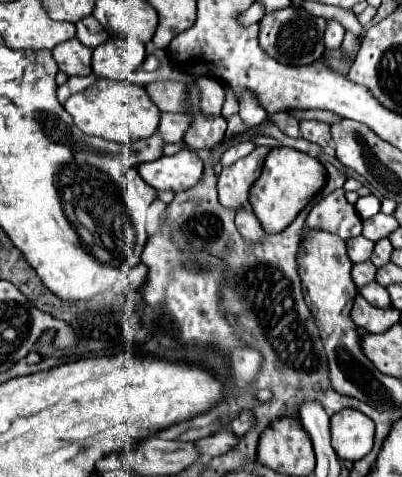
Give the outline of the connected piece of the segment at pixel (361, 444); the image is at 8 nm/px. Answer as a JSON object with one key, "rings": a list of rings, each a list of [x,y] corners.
{"rings":[[[340,410],[332,416],[332,448],[342,460],[360,460],[372,450],[374,422],[358,410]]]}

